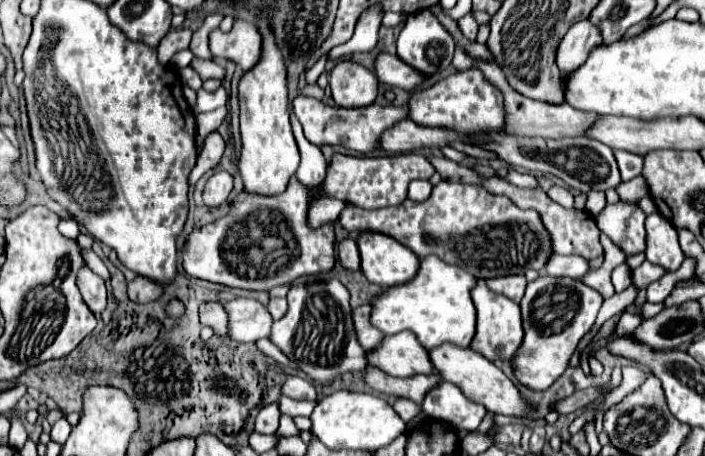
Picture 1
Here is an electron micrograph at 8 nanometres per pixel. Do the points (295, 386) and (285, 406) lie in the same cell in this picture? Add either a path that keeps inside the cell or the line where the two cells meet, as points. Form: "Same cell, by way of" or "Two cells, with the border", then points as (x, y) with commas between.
Two cells, with the border (281, 396), (288, 396), (294, 399), (307, 398), (307, 400), (316, 400)

